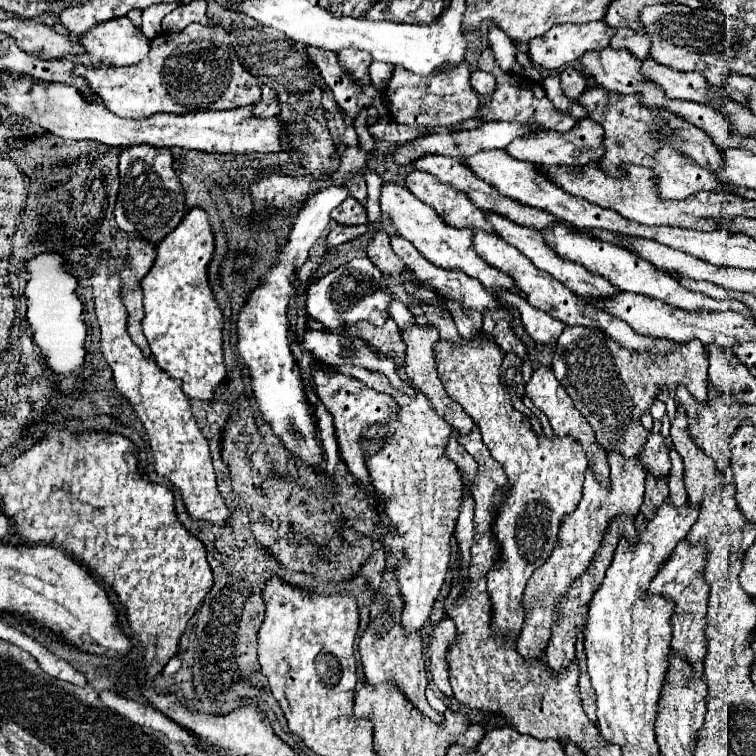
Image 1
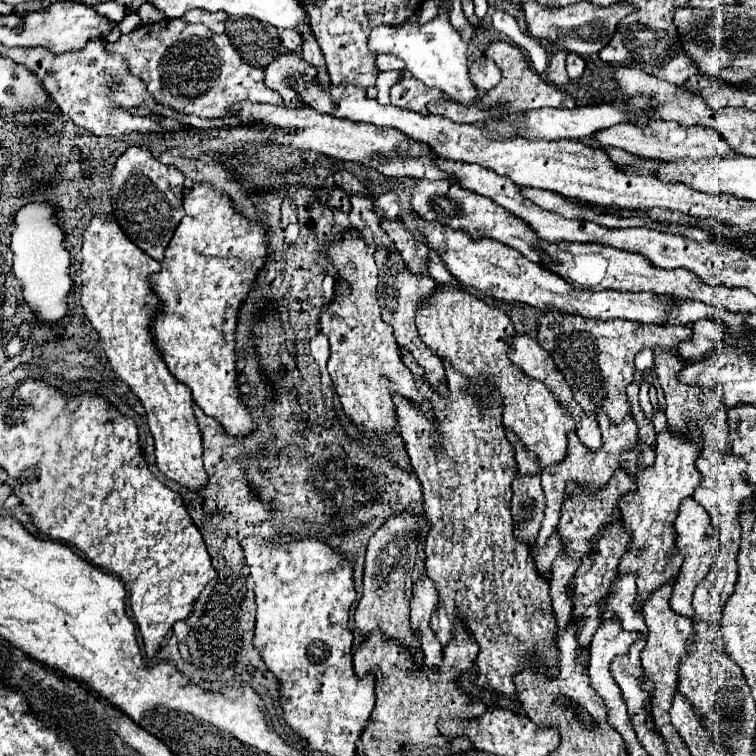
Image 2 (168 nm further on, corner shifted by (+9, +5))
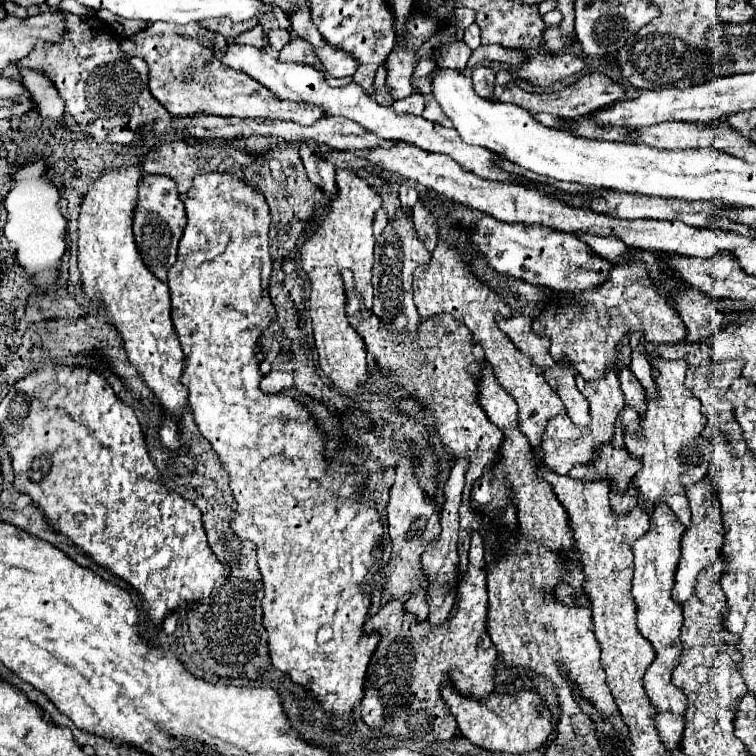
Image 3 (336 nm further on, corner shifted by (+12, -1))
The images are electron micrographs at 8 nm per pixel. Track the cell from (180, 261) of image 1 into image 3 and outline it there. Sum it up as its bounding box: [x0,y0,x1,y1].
[168,172,382,716]

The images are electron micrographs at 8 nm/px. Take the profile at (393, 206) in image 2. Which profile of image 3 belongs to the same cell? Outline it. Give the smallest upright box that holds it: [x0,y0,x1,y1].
[398,184,418,210]

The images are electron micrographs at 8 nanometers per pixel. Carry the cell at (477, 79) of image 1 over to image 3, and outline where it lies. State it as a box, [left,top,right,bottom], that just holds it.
[472,66,494,98]

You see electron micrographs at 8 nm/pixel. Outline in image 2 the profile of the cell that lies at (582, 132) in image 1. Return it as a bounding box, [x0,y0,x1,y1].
[593,118,735,160]

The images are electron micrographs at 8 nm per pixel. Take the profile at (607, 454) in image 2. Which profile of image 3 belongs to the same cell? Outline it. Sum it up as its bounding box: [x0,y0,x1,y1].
[542,370,626,474]

